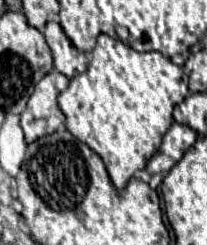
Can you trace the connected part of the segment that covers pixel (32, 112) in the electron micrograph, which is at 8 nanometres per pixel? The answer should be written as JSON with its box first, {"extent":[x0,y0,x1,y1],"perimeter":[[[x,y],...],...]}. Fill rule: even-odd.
{"extent":[21,70,69,144],"perimeter":[[[51,70],[31,94],[25,112],[21,114],[21,128],[25,142],[31,144],[47,134],[53,134],[65,124],[65,116],[57,106],[57,96],[69,86],[69,78],[57,70]]]}

